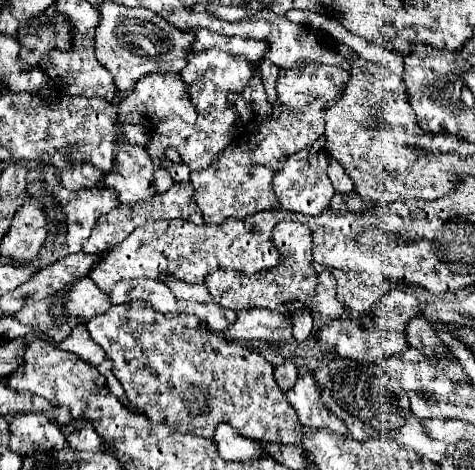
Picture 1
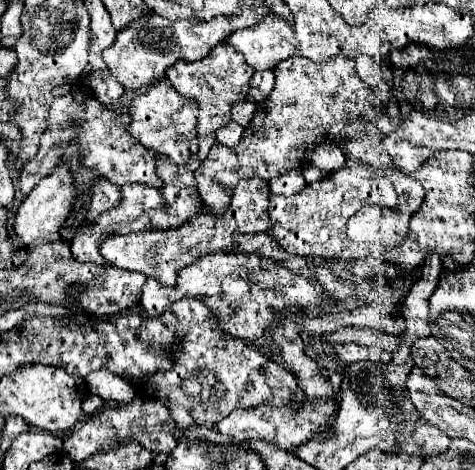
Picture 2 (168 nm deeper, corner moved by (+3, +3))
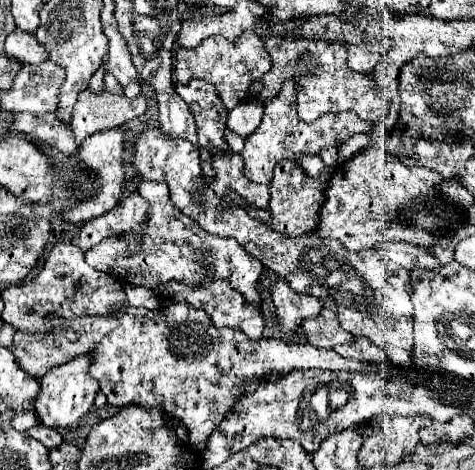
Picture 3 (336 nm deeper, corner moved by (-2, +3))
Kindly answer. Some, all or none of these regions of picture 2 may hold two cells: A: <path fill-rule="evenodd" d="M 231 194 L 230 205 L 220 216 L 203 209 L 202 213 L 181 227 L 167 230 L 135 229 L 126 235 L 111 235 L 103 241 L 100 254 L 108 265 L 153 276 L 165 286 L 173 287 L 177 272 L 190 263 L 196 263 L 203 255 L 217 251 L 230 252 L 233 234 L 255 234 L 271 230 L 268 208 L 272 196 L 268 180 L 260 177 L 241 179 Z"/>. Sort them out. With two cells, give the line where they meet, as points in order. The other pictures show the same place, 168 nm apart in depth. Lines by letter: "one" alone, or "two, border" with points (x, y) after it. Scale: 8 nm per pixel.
A: one

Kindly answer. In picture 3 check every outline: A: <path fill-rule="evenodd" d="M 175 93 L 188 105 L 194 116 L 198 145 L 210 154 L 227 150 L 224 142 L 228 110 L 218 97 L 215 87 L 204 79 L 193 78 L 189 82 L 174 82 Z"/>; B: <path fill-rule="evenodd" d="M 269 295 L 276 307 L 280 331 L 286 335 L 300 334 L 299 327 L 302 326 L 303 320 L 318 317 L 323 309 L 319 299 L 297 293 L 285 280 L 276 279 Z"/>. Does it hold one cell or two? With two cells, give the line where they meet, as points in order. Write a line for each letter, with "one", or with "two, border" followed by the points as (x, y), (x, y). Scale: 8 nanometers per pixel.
A: one
B: one

